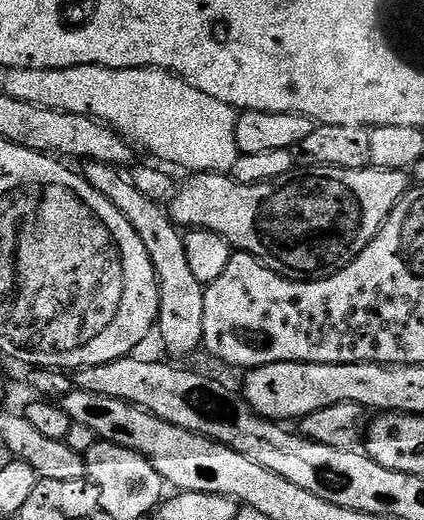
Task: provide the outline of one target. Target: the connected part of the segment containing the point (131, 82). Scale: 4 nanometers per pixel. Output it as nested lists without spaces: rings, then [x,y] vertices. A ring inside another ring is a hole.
[[[85,64],[73,70],[22,70],[17,76],[16,95],[20,102],[38,104],[41,108],[55,108],[57,112],[93,116],[95,120],[110,125],[115,132],[122,133],[139,149],[147,148],[155,156],[153,159],[163,165],[175,164],[178,168],[187,168],[190,174],[229,174],[238,161],[240,153],[236,146],[236,122],[239,113],[216,98],[208,98],[208,94],[196,90],[187,80],[172,72],[160,68],[99,68],[96,64]]]

